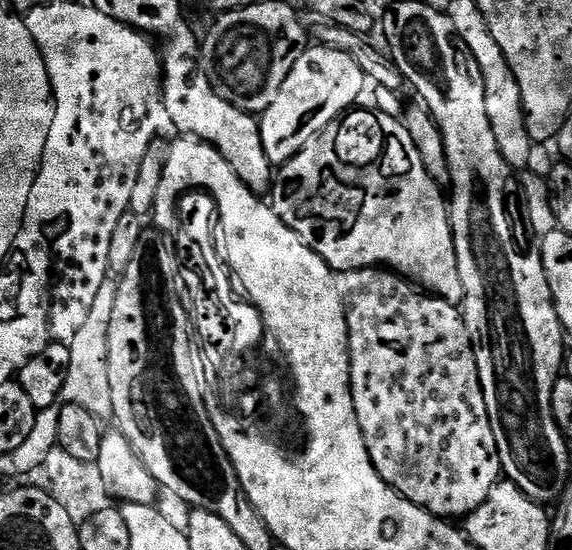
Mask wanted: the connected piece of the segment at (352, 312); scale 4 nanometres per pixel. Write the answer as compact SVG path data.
M379 266L374 268L360 268L350 277L350 280L351 292L349 288L349 307L347 309L347 345L351 347L351 393L353 394L353 402L355 403L355 409L357 410L357 422L363 431L363 437L367 443L367 449L371 455L371 460L375 464L375 469L379 471L383 481L391 485L392 488L397 489L402 496L409 498L414 504L420 504L423 508L427 508L429 511L434 512L436 516L441 516L444 518L455 518L451 516L460 516L460 518L466 517L468 514L474 512L475 509L481 507L485 501L487 501L487 496L489 493L495 489L496 484L500 483L501 473L503 470L503 464L499 460L497 442L493 438L493 426L489 422L489 410L485 406L485 394L481 390L481 378L479 377L479 371L477 370L477 362L475 361L473 333L467 329L467 321L462 311L460 311L460 309L456 307L452 301L445 300L441 296L428 294L426 291L420 290L414 283L412 283L410 279L404 278L402 275L396 274L394 271L384 270Z

